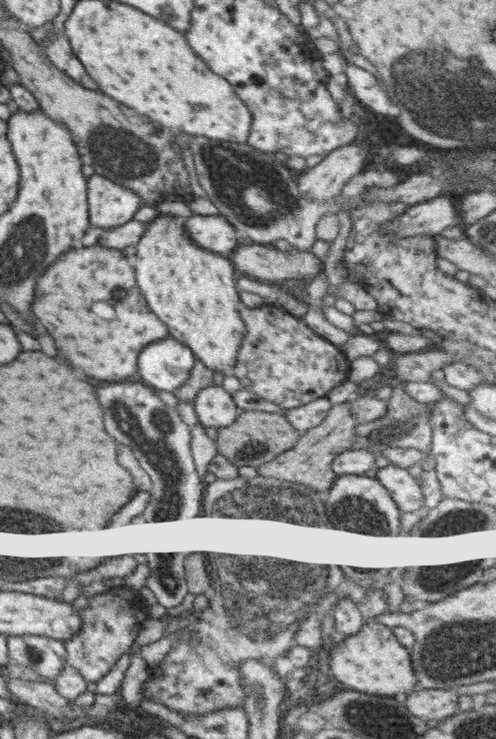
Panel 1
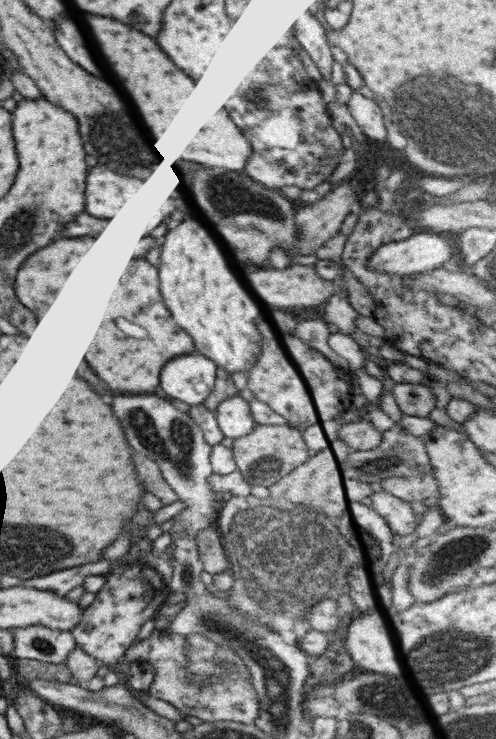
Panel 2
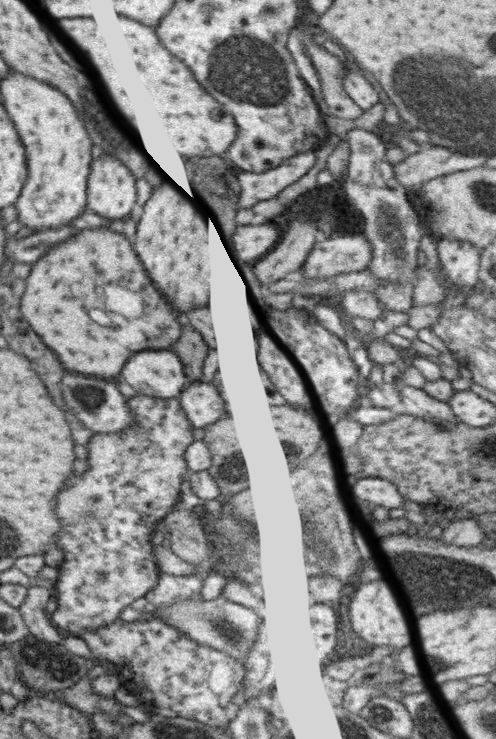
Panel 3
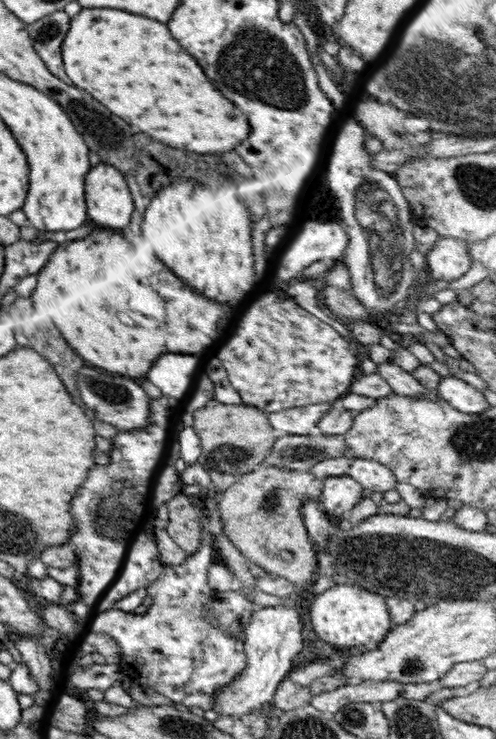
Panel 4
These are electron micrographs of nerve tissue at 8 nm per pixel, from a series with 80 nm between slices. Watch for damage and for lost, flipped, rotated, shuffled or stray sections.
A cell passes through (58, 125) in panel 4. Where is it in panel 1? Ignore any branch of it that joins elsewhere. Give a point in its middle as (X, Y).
(52, 198)

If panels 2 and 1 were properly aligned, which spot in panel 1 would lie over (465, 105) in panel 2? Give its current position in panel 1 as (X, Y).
(462, 77)

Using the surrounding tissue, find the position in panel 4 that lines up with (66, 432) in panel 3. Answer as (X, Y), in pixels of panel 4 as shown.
(95, 432)

